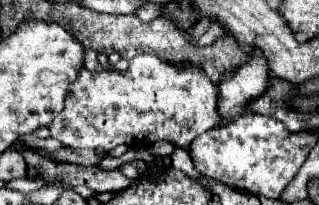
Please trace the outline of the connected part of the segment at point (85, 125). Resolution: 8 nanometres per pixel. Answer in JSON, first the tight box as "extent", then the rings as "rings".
{"extent":[49,54,221,152],"rings":[[[151,54],[135,56],[127,68],[127,72],[89,72],[81,70],[77,84],[73,84],[69,98],[65,100],[63,112],[49,126],[51,138],[59,140],[63,146],[81,150],[81,148],[103,148],[111,152],[119,144],[127,146],[149,146],[153,142],[165,140],[177,148],[187,150],[189,144],[203,132],[219,126],[221,114],[217,110],[217,88],[199,68],[179,70],[165,60],[159,60]]]}

